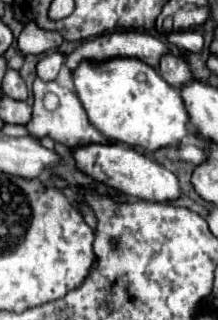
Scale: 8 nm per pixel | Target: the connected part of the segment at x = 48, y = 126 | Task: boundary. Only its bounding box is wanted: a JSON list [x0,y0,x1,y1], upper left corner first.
[26,79,112,149]

